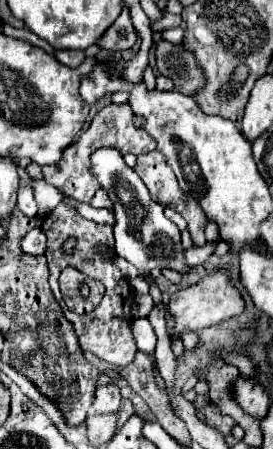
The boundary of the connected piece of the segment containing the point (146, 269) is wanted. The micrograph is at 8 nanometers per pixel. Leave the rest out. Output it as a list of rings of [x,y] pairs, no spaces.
[[[102,148],[102,150],[96,150],[92,154],[92,174],[94,178],[100,182],[102,188],[108,190],[108,196],[110,200],[114,202],[114,214],[116,214],[116,226],[114,226],[114,250],[118,256],[126,258],[130,264],[134,264],[140,272],[140,278],[134,278],[130,282],[134,294],[140,298],[140,296],[146,296],[150,294],[150,278],[146,278],[148,274],[152,274],[154,270],[162,270],[162,268],[172,268],[172,270],[178,270],[178,272],[188,272],[186,264],[184,264],[184,256],[182,256],[182,244],[180,244],[180,230],[176,228],[174,222],[170,222],[166,216],[164,216],[164,208],[158,206],[158,202],[152,202],[150,194],[148,194],[148,188],[144,186],[144,182],[140,180],[140,176],[124,162],[122,154],[116,150],[116,148]]]

